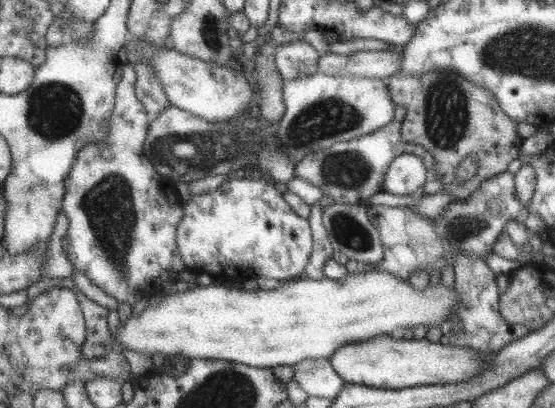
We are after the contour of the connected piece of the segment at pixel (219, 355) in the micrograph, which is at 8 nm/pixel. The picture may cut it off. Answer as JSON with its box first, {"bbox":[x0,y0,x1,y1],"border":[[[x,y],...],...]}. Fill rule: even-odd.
{"bbox":[116,271,459,368],"border":[[[366,271],[357,273],[347,273],[346,276],[340,277],[338,280],[329,279],[322,277],[320,280],[312,280],[306,276],[293,279],[293,281],[281,282],[279,287],[274,289],[264,288],[232,288],[226,284],[215,284],[208,286],[208,284],[202,284],[200,288],[187,289],[183,292],[164,294],[163,297],[155,305],[146,306],[146,309],[138,316],[130,316],[123,324],[118,322],[117,326],[117,341],[116,344],[120,344],[122,352],[125,349],[133,351],[138,357],[148,357],[153,354],[160,353],[165,355],[182,355],[186,359],[214,359],[223,360],[235,364],[245,364],[256,368],[274,368],[274,366],[293,366],[297,362],[304,359],[314,358],[330,358],[334,351],[340,346],[350,344],[351,342],[363,342],[369,338],[374,338],[377,334],[385,334],[390,337],[390,334],[398,328],[402,330],[411,330],[416,326],[423,326],[423,328],[436,328],[440,327],[443,322],[449,321],[450,313],[458,309],[459,294],[453,287],[449,288],[440,283],[440,280],[436,284],[428,283],[422,290],[413,288],[408,282],[408,279],[397,277],[395,274],[386,271]]]}

